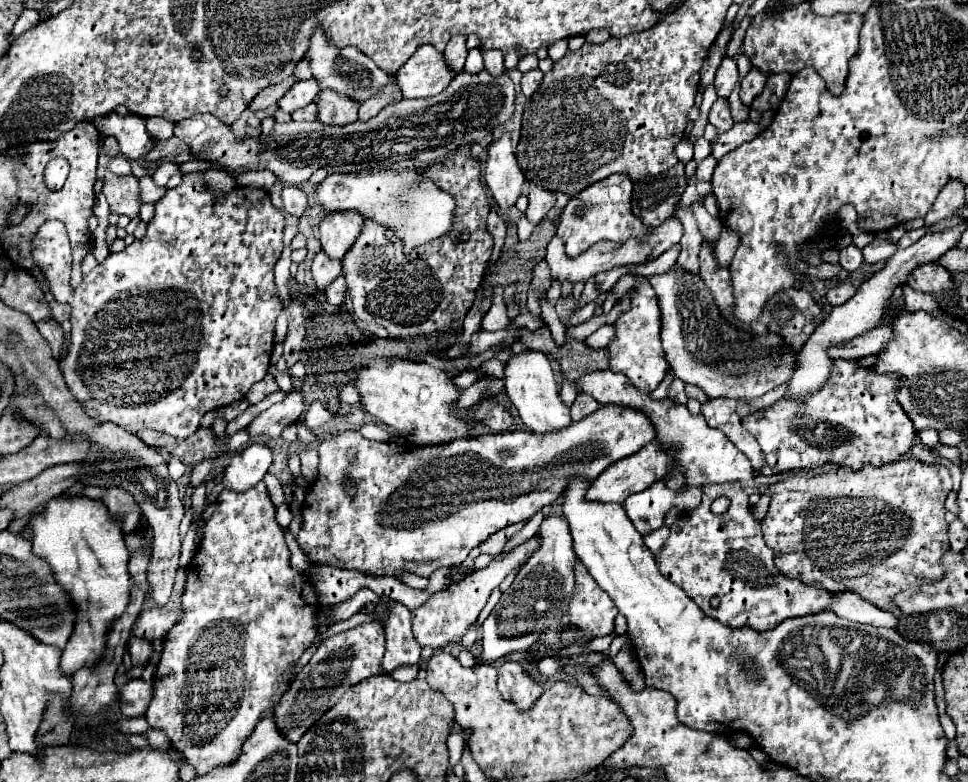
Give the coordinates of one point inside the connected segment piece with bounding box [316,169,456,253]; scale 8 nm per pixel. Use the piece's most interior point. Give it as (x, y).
(418, 212)

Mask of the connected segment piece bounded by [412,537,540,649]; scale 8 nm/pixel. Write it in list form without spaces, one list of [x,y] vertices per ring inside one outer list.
[[[532,537],[528,543],[514,549],[510,555],[504,555],[504,557],[496,555],[486,569],[470,573],[458,583],[450,583],[450,587],[446,587],[440,593],[432,595],[430,601],[426,601],[422,607],[414,609],[412,611],[412,625],[414,625],[416,641],[422,647],[430,645],[434,649],[440,649],[440,647],[444,647],[448,643],[458,641],[476,623],[476,619],[478,619],[480,611],[484,609],[492,589],[496,589],[510,571],[520,567],[522,561],[526,561],[526,557],[530,557],[536,551],[536,545],[540,545],[540,537]]]

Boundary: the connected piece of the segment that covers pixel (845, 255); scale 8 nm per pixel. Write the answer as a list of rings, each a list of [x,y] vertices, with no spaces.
[[[850,245],[846,249],[840,251],[840,259],[838,263],[846,269],[846,271],[856,271],[862,263],[862,251],[856,245]]]

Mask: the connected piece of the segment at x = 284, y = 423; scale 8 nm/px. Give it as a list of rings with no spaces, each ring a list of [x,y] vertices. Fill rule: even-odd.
[[[296,363],[294,367],[288,369],[292,373],[292,393],[286,395],[286,399],[278,405],[272,405],[270,409],[266,409],[264,413],[260,413],[252,425],[248,427],[250,437],[256,435],[270,435],[270,437],[280,437],[282,429],[296,423],[300,419],[300,415],[306,411],[304,405],[304,397],[302,397],[302,381],[306,377],[304,365]]]

